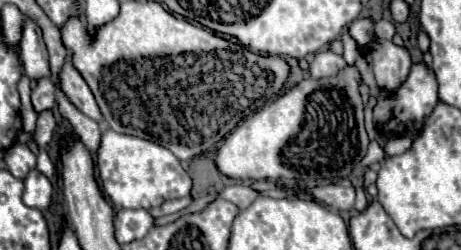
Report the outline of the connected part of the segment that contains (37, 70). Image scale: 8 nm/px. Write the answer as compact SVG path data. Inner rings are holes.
M24 21L24 33L20 43L20 59L24 65L24 71L30 79L40 79L50 75L48 67L48 51L44 45L44 37L40 29L36 29L36 21Z

